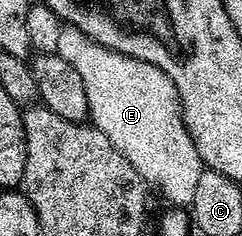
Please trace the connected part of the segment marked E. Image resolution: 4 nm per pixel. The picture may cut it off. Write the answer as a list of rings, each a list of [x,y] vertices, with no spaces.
[[[63,23],[60,30],[57,54],[70,62],[84,80],[93,127],[99,128],[118,153],[128,158],[136,174],[148,178],[153,191],[155,188],[167,205],[189,206],[204,165],[186,129],[172,78],[152,62],[106,48],[68,23]]]

